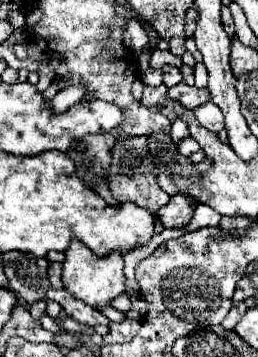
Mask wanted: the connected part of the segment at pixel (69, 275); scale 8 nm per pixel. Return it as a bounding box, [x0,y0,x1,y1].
[63,241,125,307]

